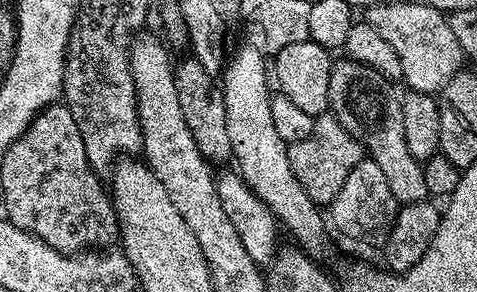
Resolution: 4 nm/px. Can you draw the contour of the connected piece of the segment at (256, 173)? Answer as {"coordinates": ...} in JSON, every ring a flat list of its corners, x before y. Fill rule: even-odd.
{"coordinates":[[244,44,236,54,234,51,229,65,222,71,221,85,227,105,225,124,229,127,231,158,239,165,236,166,238,174,266,204,269,212,273,212,280,227,286,233,288,230,306,253,320,256,327,250,329,226,324,211,313,200,309,200,305,188,301,188,301,180,297,180,297,176,293,176,293,168,289,168,288,143,277,136,269,109,273,86,269,81,269,62,263,51,250,44]]}

